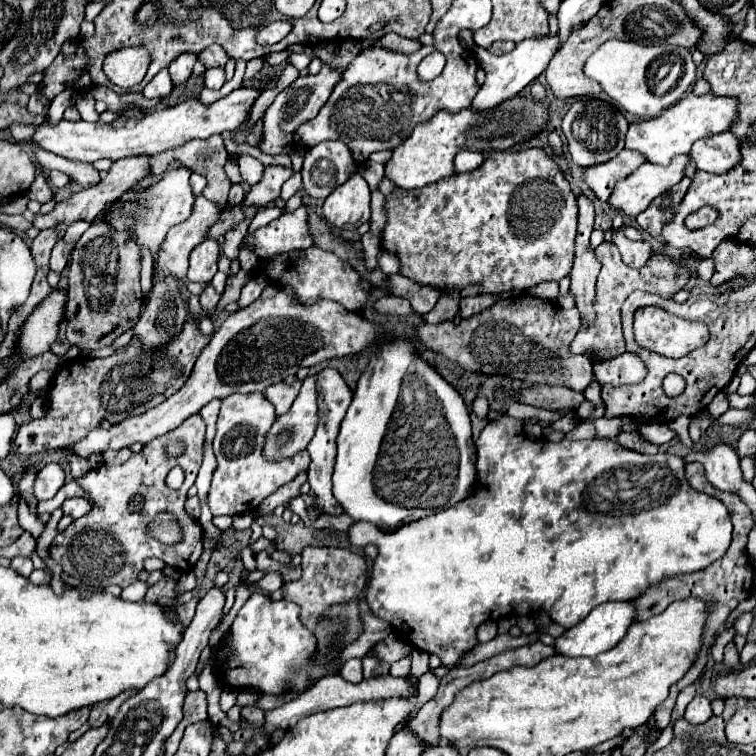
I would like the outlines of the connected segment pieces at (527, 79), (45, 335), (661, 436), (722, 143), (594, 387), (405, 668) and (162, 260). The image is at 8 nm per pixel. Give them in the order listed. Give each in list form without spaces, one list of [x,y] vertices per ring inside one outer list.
[[[543,34],[543,36],[533,36],[529,40],[523,40],[515,46],[513,52],[503,54],[503,56],[493,56],[485,48],[475,46],[473,52],[477,56],[479,66],[485,70],[487,78],[485,78],[485,84],[481,86],[481,90],[475,96],[471,106],[481,112],[481,110],[489,110],[489,108],[497,106],[501,100],[509,100],[509,96],[519,94],[527,84],[531,84],[549,66],[551,58],[559,50],[559,46],[561,46],[561,42],[559,42],[557,34]]]
[[[55,290],[53,296],[33,316],[29,316],[29,324],[25,324],[25,332],[21,332],[21,348],[25,352],[33,352],[33,356],[47,352],[51,344],[57,340],[59,322],[63,318],[65,292]]]
[[[665,422],[662,423],[649,423],[648,424],[648,441],[661,446],[661,444],[667,444],[675,438],[675,432],[669,430],[665,426]]]
[[[721,132],[715,136],[701,138],[693,144],[689,152],[697,170],[721,174],[727,172],[739,160],[737,138],[731,132]]]
[[[593,378],[593,382],[583,390],[583,396],[593,402],[595,406],[603,406],[603,400],[601,400],[601,384],[597,378]]]
[[[407,656],[407,658],[399,660],[399,662],[393,662],[389,672],[391,672],[393,676],[405,676],[405,674],[409,674],[409,670],[411,670],[411,658]]]
[[[197,196],[193,204],[193,212],[187,220],[173,226],[163,244],[159,246],[157,260],[155,260],[155,278],[175,278],[181,282],[187,274],[189,254],[191,250],[205,240],[205,234],[213,222],[219,220],[219,206],[209,202],[205,196]]]

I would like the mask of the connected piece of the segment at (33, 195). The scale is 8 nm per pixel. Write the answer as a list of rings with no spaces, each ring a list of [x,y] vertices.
[[[37,170],[37,174],[35,174],[35,182],[31,184],[29,194],[25,194],[25,196],[27,196],[29,200],[37,200],[37,202],[41,202],[41,204],[45,204],[47,200],[51,200],[53,190],[51,190],[51,186],[49,186],[47,176],[43,174],[43,170]]]

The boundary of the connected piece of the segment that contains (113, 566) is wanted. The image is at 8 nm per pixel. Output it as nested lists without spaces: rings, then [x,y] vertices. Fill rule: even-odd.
[[[193,414],[173,432],[145,444],[145,448],[139,454],[133,454],[125,464],[121,466],[103,464],[95,470],[89,470],[85,476],[77,478],[81,488],[101,506],[93,506],[89,514],[73,520],[73,524],[67,530],[55,536],[49,548],[51,558],[63,566],[63,572],[83,580],[89,586],[117,584],[125,588],[137,580],[137,574],[143,570],[143,560],[151,556],[163,560],[165,564],[173,568],[189,570],[201,556],[203,530],[185,512],[183,504],[187,498],[187,490],[193,486],[197,472],[201,468],[203,440],[205,440],[205,422],[199,414]],[[177,438],[183,438],[183,442],[187,444],[187,450],[181,458],[167,458],[163,448],[167,442]],[[173,466],[179,466],[185,472],[185,482],[179,490],[171,490],[165,484],[165,478]],[[163,510],[173,512],[177,520],[181,522],[181,528],[185,534],[181,544],[165,546],[159,540],[145,536],[147,522],[153,520]]]

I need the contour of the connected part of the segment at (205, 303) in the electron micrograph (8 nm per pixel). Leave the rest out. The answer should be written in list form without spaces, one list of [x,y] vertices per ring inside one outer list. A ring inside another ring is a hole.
[[[205,284],[205,290],[201,292],[201,308],[207,312],[207,310],[211,310],[211,308],[215,308],[217,306],[217,302],[219,302],[219,294],[217,294],[217,290],[211,286],[211,284]]]

